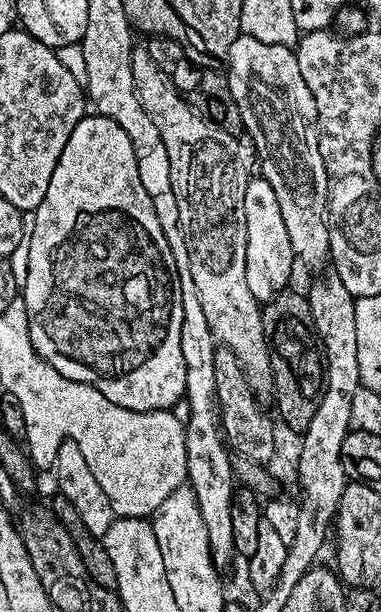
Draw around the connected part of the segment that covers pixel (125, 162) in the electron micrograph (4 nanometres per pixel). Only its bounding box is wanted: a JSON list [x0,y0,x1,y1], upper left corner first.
[23,115,187,413]

